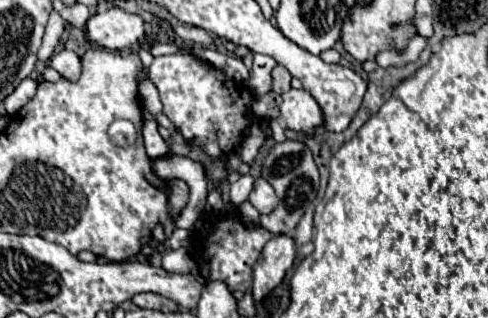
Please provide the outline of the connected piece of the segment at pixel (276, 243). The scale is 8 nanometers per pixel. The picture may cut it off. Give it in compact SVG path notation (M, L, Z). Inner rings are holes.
M276 235L264 245L252 269L254 301L262 301L274 287L282 283L286 271L294 265L294 257L296 257L296 245L286 235Z

